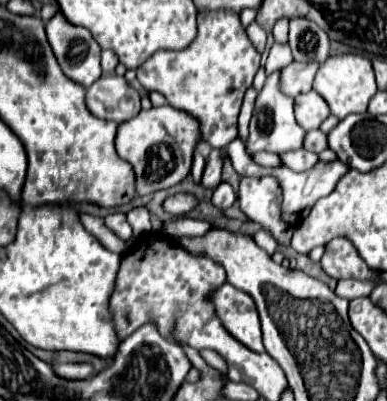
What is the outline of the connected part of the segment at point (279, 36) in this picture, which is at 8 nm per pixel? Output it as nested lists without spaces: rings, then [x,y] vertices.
[[[279,19],[279,23],[275,23],[275,27],[273,27],[273,39],[277,43],[287,43],[289,41],[287,39],[287,25],[289,25],[287,19]]]

